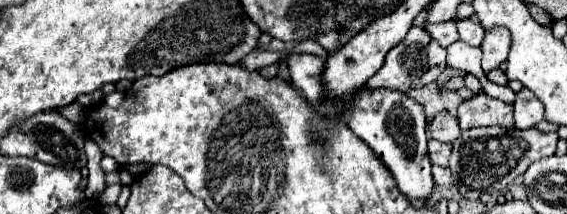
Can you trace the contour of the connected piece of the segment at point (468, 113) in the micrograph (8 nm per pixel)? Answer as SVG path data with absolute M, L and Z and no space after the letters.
M478 93L466 99L458 107L458 123L460 129L474 129L474 127L488 127L488 125L500 125L504 129L514 127L512 105L502 103L486 93Z

